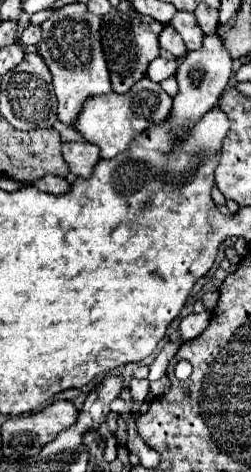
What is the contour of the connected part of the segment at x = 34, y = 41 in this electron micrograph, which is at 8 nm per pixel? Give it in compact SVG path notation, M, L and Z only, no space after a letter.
M30 25L30 27L20 35L20 43L24 43L24 45L38 45L40 35L42 35L40 25Z

